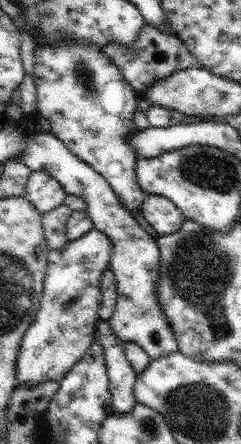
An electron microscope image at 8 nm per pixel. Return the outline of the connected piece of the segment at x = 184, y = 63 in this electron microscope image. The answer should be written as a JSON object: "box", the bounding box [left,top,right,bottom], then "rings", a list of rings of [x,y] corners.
{"box":[102,26,197,98],"rings":[[[146,26],[141,30],[139,39],[133,47],[125,47],[118,43],[109,44],[102,52],[112,61],[133,91],[140,97],[145,98],[145,90],[149,89],[156,81],[165,79],[178,71],[196,67],[197,61],[193,54],[189,53],[186,45],[178,38],[171,29],[155,29]]]}

